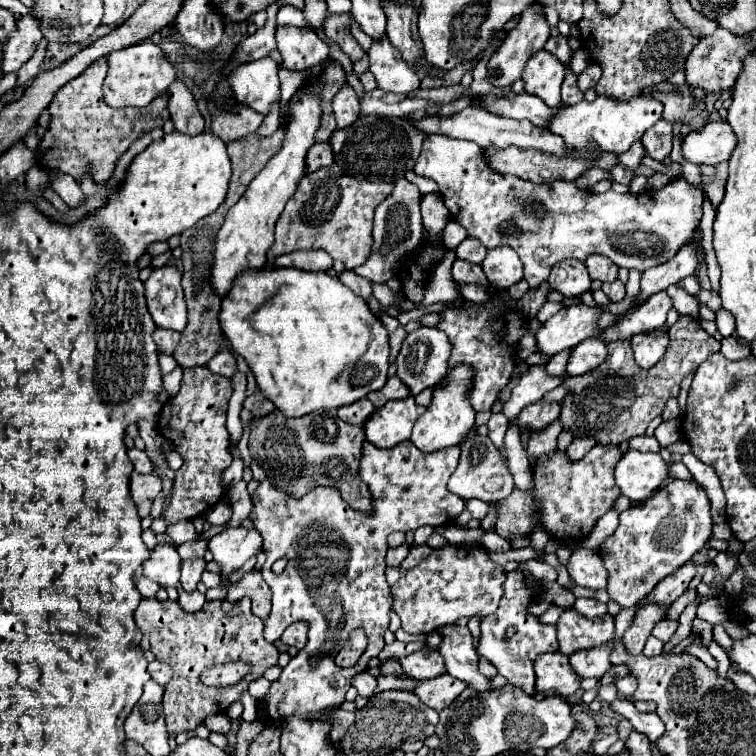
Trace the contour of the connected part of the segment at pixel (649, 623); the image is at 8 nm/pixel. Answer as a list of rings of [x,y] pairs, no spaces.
[[[644,605],[644,607],[638,609],[632,627],[622,637],[624,647],[630,655],[640,655],[642,653],[644,643],[650,637],[656,621],[664,619],[664,611],[666,611],[666,607],[660,607],[660,605]]]

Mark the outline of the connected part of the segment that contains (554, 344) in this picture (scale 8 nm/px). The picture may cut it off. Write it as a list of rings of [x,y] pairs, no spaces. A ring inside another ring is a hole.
[[[584,303],[570,305],[552,315],[544,327],[536,333],[538,351],[552,357],[568,347],[578,345],[580,341],[598,333],[598,319],[602,307],[590,307]]]

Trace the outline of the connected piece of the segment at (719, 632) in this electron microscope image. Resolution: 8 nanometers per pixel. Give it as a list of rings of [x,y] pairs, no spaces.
[[[714,625],[714,641],[724,649],[724,653],[726,655],[730,655],[730,651],[732,651],[732,643],[734,643],[734,639],[720,627],[720,625]]]

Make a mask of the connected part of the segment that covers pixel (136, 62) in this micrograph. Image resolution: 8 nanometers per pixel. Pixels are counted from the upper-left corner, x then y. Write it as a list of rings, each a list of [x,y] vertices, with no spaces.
[[[152,39],[112,51],[112,55],[108,55],[108,65],[108,75],[104,79],[104,99],[110,107],[146,107],[156,97],[164,95],[168,85],[176,79],[176,69],[168,63]]]

